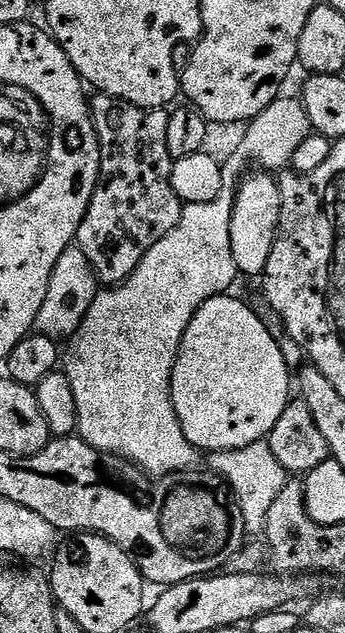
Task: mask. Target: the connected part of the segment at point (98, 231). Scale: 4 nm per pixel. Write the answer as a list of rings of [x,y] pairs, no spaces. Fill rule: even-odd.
[[[100,93],[94,96],[91,110],[99,141],[101,172],[91,205],[77,230],[75,245],[87,257],[98,280],[114,287],[135,273],[139,261],[147,257],[147,249],[155,241],[163,241],[175,229],[183,204],[175,189],[171,189],[174,159],[167,149],[169,111],[136,107]]]

